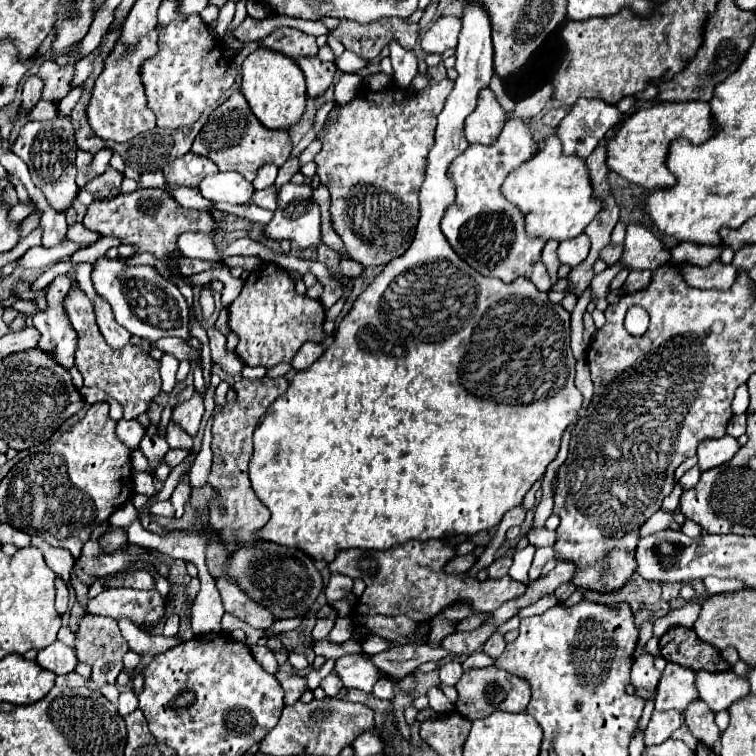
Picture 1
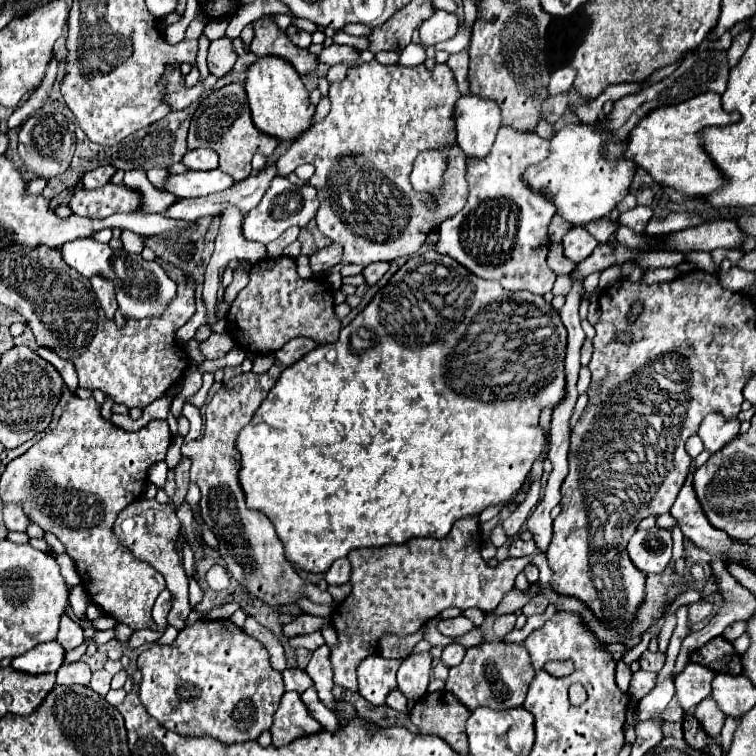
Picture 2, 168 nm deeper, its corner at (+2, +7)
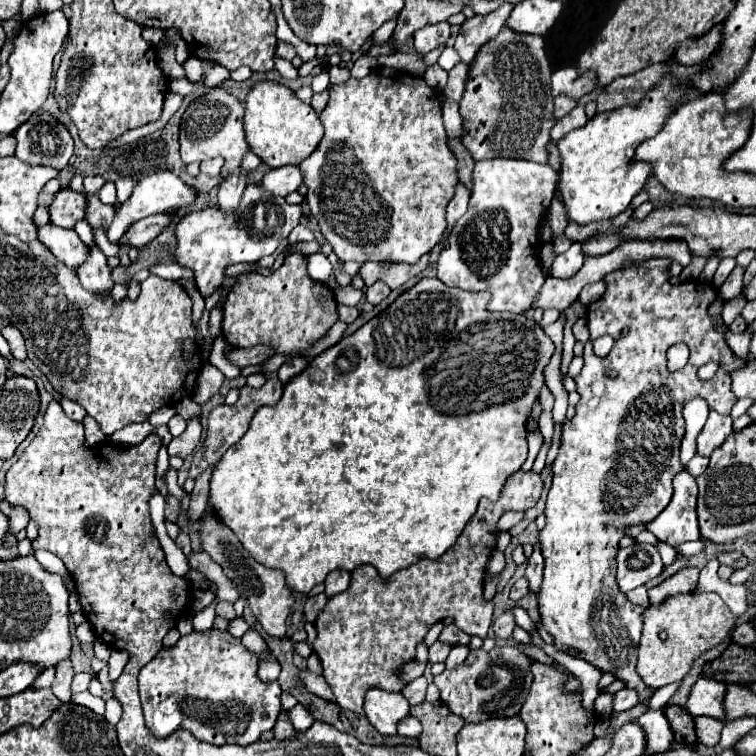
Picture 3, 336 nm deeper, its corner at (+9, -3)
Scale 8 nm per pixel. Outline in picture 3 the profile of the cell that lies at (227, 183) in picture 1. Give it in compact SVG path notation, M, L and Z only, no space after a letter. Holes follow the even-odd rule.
M170 171L154 173L154 175L146 177L146 179L140 179L138 185L134 187L132 197L130 197L130 199L124 203L124 207L116 213L112 225L110 225L110 229L108 229L108 233L106 233L106 235L108 235L108 241L114 243L114 245L118 245L118 241L122 239L122 235L124 235L124 231L128 229L130 223L136 223L138 219L144 219L144 217L154 215L154 213L164 213L164 211L170 211L170 209L188 207L188 205L192 205L200 195L202 195L200 189L196 189L196 187L184 183L182 179L178 179L176 175L172 175Z

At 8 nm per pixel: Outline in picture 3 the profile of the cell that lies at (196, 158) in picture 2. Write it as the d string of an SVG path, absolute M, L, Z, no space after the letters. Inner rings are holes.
M214 157L214 159L202 161L202 163L200 163L200 173L204 173L204 175L212 175L212 177L214 177L214 175L220 175L222 163L224 163L222 157Z

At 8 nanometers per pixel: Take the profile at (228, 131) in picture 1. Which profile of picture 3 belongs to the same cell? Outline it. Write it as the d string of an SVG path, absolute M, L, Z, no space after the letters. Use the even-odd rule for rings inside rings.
M212 89L202 97L198 97L196 101L192 101L186 113L182 115L180 123L182 161L188 165L210 157L224 157L224 167L220 175L228 177L234 169L240 167L240 161L248 151L248 143L244 139L244 129L242 129L242 117L244 117L242 101L224 89Z

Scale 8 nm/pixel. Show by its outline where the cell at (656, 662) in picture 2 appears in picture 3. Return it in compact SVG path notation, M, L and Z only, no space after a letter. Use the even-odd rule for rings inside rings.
M716 593L676 595L666 599L660 607L648 607L644 611L644 631L638 647L638 663L636 663L638 675L648 687L656 687L656 689L680 681L690 671L692 661L702 651L730 637L734 621L736 621L734 613ZM662 629L668 633L666 641L658 637Z

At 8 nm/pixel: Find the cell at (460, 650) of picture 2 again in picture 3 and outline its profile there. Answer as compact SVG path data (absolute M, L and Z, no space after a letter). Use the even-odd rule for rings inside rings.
M452 647L450 655L448 655L448 659L446 659L446 669L454 669L454 667L462 665L464 659L468 657L468 651L470 651L468 647Z

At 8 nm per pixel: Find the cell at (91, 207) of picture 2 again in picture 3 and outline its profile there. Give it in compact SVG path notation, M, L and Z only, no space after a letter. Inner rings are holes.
M72 189L58 191L50 205L50 221L58 227L74 229L82 219L86 219L86 197Z

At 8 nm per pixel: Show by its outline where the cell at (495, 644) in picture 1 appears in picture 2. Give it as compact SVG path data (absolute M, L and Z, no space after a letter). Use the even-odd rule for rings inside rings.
M501 615L501 617L497 617L493 629L495 629L497 637L505 637L509 631L515 629L515 615Z

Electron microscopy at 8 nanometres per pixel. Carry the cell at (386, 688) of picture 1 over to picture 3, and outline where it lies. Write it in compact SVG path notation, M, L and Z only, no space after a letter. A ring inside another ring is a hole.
M408 715L408 717L404 717L404 719L398 721L398 733L404 735L404 737L418 737L420 731L422 731L420 723L412 715Z

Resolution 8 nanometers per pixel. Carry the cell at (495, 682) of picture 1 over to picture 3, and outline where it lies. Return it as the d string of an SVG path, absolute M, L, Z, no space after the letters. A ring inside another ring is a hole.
M500 647L490 653L480 649L470 651L466 663L442 671L434 677L434 683L440 689L442 701L466 723L480 723L492 717L514 717L532 685L530 657L526 657L518 647Z

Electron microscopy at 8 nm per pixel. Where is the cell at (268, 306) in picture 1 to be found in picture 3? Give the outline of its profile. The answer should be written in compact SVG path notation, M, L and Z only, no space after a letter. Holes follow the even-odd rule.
M292 253L284 259L282 267L276 269L272 275L264 277L252 273L238 281L224 301L224 321L222 321L222 335L228 345L232 347L256 347L268 345L274 355L302 355L306 353L318 339L326 337L330 327L338 321L336 315L336 301L334 293L328 285L310 279L306 271L306 255Z

